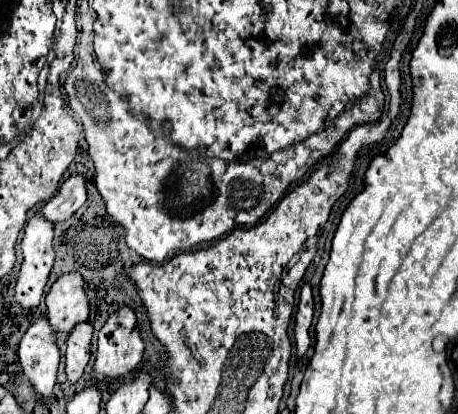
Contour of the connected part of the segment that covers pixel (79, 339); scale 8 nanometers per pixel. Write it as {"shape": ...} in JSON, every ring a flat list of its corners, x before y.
{"shape":[[84,321,84,323,78,323,68,335,68,341,66,341,66,375,70,379,70,383,76,383,82,373,84,373,84,367,88,365,90,361,90,341,92,341,92,323]]}

